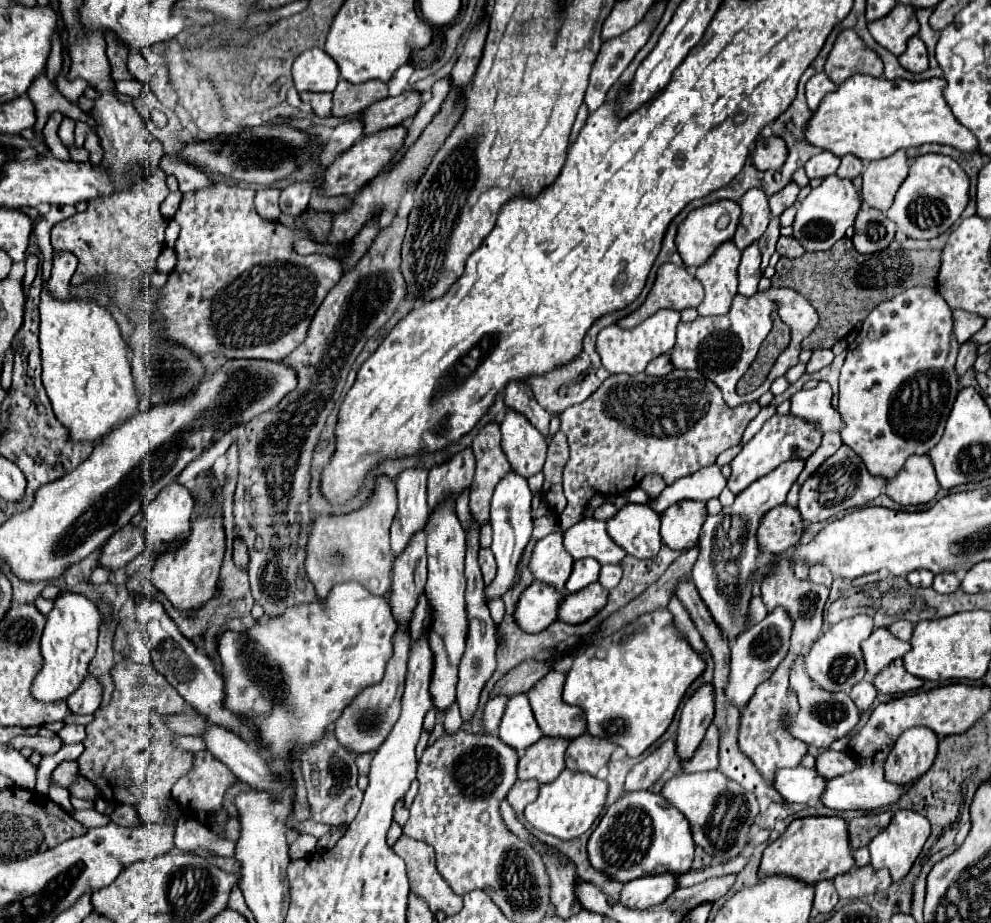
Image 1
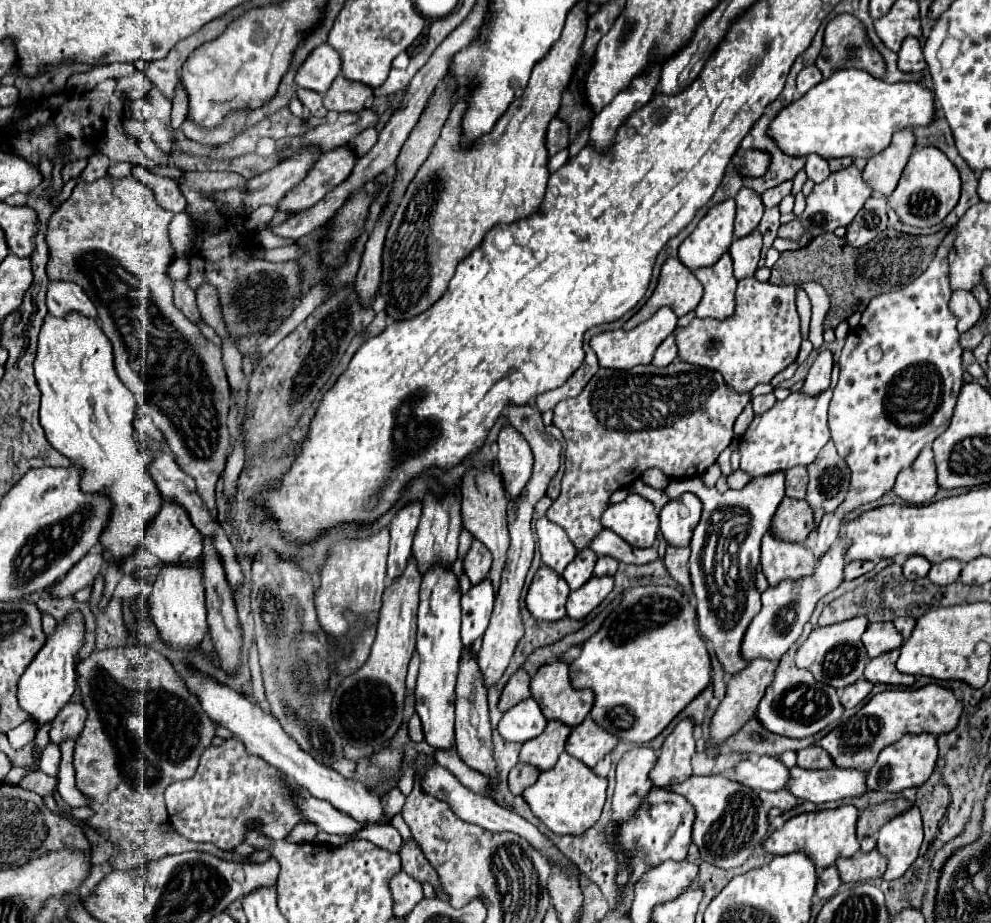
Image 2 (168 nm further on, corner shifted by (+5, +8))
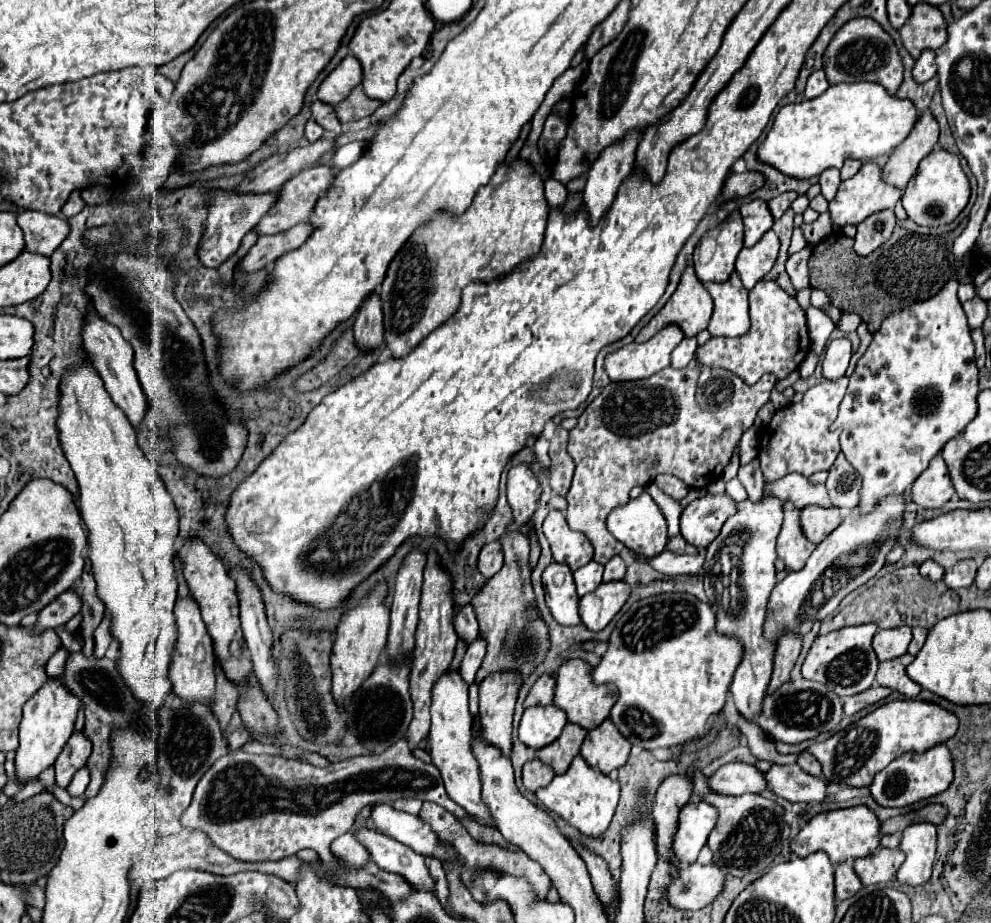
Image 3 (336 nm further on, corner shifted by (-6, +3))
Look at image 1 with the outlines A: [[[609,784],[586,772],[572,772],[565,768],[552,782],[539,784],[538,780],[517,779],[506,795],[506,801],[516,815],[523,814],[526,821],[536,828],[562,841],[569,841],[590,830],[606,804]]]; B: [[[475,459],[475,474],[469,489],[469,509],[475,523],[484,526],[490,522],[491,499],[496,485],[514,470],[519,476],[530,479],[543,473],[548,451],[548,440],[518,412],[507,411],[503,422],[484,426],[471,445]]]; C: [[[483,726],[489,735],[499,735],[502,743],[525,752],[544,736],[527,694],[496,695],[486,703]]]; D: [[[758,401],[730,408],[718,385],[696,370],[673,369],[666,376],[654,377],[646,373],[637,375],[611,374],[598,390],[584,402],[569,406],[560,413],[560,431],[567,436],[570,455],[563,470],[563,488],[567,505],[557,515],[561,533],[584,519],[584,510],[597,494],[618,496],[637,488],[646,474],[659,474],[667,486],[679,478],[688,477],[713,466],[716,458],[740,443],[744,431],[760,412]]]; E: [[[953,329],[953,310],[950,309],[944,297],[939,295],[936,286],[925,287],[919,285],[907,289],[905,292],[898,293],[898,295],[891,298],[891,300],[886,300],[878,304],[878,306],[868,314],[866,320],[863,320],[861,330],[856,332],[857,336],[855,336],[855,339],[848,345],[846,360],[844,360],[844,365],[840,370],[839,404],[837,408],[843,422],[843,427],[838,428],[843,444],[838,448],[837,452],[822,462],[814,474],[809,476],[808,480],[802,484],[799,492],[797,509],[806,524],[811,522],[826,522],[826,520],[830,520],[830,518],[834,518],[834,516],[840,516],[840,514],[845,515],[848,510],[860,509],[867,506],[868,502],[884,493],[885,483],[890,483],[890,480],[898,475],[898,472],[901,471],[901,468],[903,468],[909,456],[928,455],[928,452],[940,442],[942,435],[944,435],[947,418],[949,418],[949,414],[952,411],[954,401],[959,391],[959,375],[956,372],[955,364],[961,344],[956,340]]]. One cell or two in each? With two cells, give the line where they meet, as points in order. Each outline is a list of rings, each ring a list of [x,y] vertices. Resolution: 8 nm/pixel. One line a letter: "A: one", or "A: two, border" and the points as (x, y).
A: two, border (540, 785), (537, 795), (524, 808), (523, 813)
B: two, border (499, 424), (501, 449), (511, 469)
C: two, border (509, 696), (500, 720), (498, 733)
D: one
E: two, border (843, 444), (854, 452), (869, 473), (877, 478), (881, 478), (885, 482)

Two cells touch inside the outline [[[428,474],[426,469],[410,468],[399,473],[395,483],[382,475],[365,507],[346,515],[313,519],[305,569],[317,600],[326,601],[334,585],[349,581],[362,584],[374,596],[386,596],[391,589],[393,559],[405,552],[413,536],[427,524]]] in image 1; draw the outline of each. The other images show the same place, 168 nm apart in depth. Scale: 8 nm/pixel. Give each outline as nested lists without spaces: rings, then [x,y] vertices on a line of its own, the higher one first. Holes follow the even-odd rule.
[[[410,468],[397,476],[397,513],[391,524],[391,553],[394,558],[405,552],[413,536],[423,531],[427,524],[428,474],[426,469]]]
[[[382,475],[365,507],[346,515],[318,515],[313,519],[305,569],[317,600],[326,601],[334,585],[349,581],[362,584],[374,596],[386,596],[392,583],[391,524],[396,513],[395,483]]]

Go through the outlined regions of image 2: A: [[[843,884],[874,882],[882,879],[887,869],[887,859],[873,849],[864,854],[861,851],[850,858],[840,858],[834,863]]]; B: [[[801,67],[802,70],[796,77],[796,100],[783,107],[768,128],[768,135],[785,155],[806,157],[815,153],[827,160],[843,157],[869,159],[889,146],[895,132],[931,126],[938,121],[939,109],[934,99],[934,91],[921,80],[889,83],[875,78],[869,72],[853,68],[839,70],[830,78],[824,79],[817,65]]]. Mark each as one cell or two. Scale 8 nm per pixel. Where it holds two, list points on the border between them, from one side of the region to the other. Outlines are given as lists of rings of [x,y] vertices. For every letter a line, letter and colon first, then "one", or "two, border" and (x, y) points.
A: one
B: two, border (824, 79), (813, 85), (804, 94), (797, 96)

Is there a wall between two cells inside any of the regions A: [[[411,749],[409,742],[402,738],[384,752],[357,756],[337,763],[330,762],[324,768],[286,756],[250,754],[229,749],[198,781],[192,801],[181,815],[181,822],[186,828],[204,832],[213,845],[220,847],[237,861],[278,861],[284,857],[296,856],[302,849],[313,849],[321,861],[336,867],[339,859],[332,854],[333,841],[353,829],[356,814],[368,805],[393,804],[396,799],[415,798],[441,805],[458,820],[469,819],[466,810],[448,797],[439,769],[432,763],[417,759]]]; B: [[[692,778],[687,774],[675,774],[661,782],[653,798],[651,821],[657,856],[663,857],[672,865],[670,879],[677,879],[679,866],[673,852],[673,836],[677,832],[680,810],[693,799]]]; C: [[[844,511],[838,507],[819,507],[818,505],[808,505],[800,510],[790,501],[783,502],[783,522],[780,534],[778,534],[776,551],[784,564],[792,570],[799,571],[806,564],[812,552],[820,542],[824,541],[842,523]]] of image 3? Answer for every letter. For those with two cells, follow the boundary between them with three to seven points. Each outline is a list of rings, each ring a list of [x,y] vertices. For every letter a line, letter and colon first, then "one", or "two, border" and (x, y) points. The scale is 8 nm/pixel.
A: one
B: one
C: two, border (801, 510), (799, 514), (801, 530), (816, 546)

